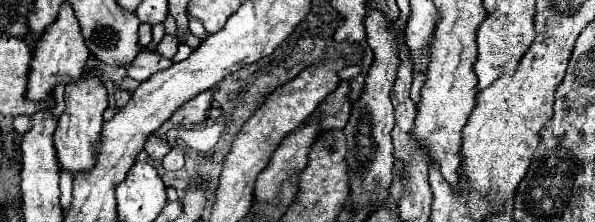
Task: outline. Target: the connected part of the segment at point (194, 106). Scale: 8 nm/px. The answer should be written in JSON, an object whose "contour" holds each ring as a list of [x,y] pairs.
{"contour":[[[212,90],[202,92],[198,96],[194,96],[192,100],[188,100],[186,104],[182,104],[172,114],[170,120],[174,124],[200,124],[200,122],[204,122],[208,118],[206,112],[210,110],[210,102],[212,102]]]}

